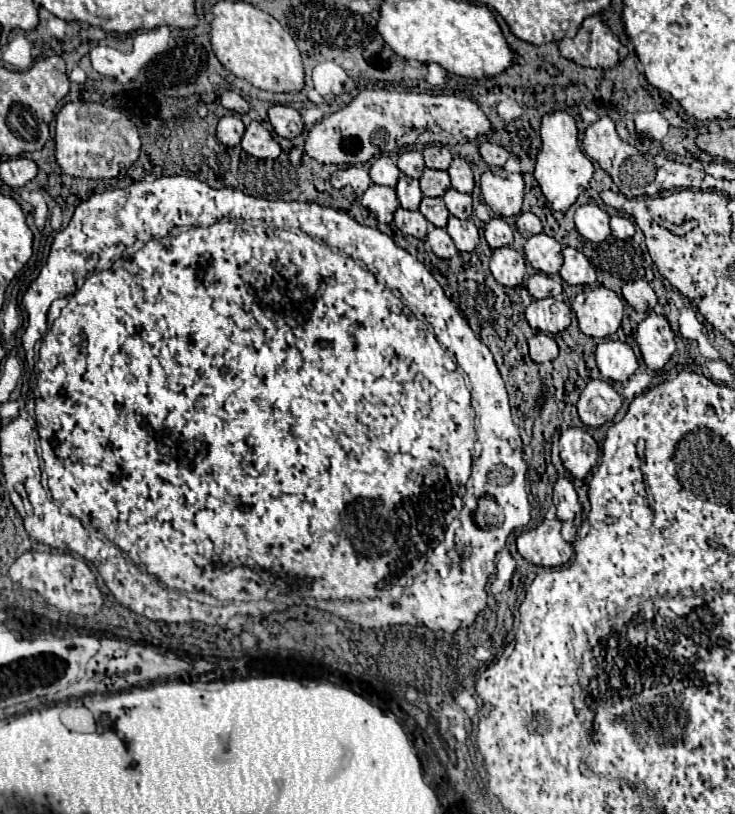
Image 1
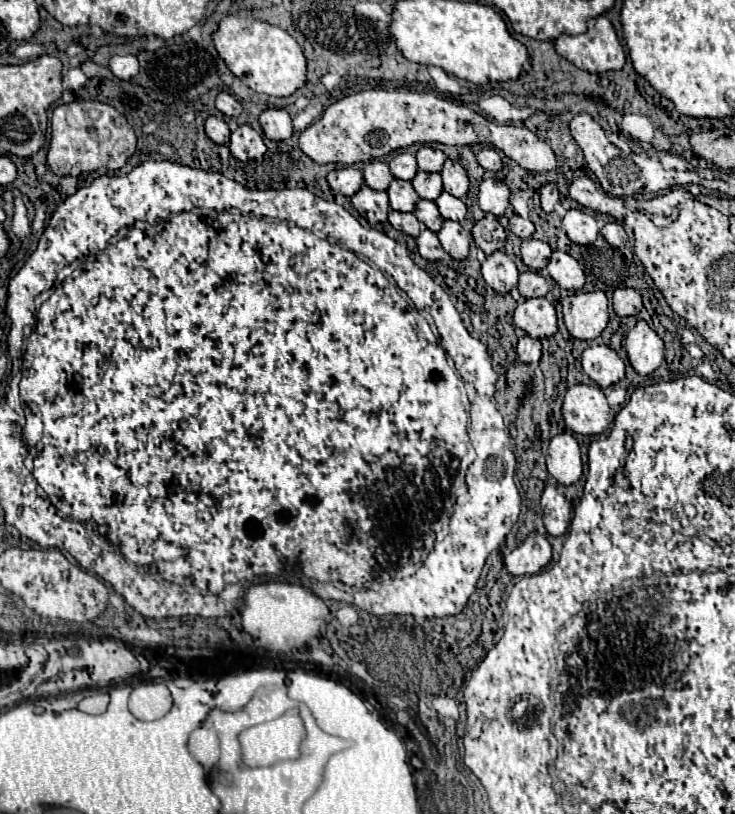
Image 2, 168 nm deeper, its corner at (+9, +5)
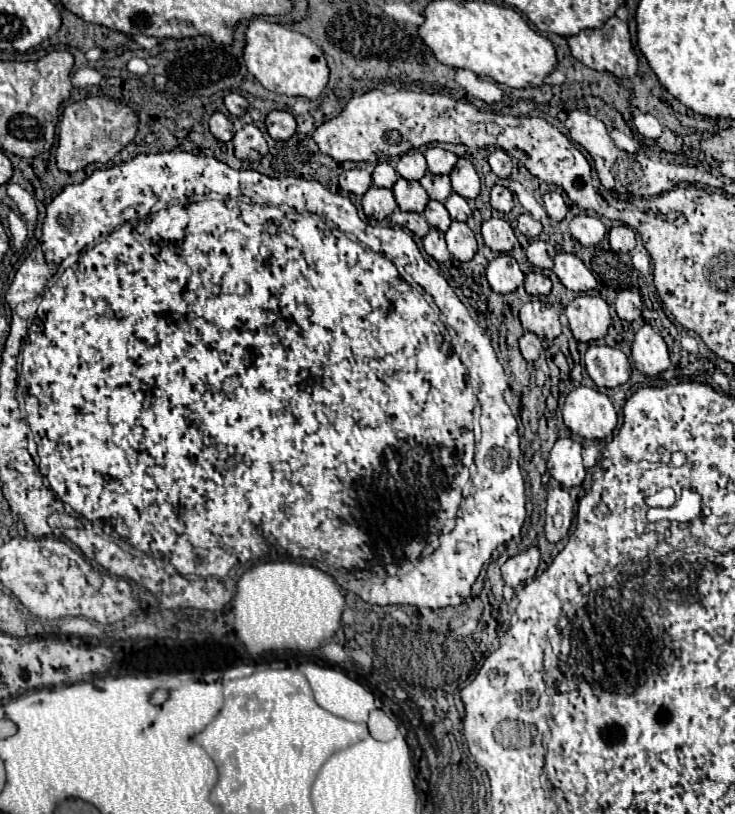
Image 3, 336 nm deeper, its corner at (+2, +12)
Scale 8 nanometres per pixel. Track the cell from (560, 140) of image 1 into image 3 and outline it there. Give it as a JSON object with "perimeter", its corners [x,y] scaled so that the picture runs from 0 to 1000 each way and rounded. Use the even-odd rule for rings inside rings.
{"perimeter":[[[747,235],[739,240],[739,254],[752,271],[763,271],[771,264],[771,252],[758,235]]]}

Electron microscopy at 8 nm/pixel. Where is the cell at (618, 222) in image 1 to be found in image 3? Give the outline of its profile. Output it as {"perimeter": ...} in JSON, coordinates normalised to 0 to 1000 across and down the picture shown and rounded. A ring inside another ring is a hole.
{"perimeter":[[[850,276],[834,279],[829,284],[829,299],[837,311],[856,311],[864,306],[864,286]]]}

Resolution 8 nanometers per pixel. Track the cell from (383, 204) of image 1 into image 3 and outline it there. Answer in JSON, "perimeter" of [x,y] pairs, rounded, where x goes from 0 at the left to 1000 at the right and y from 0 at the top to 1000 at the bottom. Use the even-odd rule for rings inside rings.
{"perimeter":[[[505,230],[497,240],[494,240],[494,262],[502,271],[513,271],[518,274],[521,269],[527,269],[537,257],[537,242],[532,232],[518,232],[518,230]]]}

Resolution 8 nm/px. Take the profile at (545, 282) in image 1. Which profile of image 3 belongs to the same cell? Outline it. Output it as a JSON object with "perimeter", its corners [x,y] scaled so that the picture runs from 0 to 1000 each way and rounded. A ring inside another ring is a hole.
{"perimeter":[[[722,333],[720,338],[714,338],[714,357],[720,362],[747,362],[750,357],[750,345],[747,340],[741,340],[733,333]]]}

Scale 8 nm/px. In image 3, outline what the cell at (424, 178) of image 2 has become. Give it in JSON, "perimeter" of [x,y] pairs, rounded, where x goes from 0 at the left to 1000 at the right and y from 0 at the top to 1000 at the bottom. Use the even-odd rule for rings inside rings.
{"perimeter":[[[578,213],[578,217],[570,222],[573,230],[581,235],[584,244],[592,244],[592,247],[605,247],[611,240],[614,240],[614,222],[608,215],[589,215],[589,213]]]}

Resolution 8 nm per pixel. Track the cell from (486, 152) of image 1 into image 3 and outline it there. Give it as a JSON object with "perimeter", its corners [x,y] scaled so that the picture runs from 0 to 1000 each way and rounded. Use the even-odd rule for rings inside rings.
{"perimeter":[[[673,183],[665,190],[665,203],[679,220],[690,220],[695,215],[695,193],[684,183]]]}

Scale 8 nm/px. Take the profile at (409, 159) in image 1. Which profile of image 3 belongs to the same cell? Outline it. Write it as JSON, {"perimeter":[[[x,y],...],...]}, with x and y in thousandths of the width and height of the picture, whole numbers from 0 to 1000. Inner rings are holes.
{"perimeter":[[[556,186],[556,188],[546,190],[546,195],[540,198],[537,208],[548,220],[570,222],[581,213],[581,198],[578,198],[573,186]]]}

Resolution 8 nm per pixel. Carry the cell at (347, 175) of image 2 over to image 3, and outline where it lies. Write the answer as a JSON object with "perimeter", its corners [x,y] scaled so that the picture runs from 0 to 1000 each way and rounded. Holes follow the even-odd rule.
{"perimeter":[[[478,208],[461,215],[461,230],[480,240],[497,240],[505,227],[507,227],[507,220],[497,208]]]}

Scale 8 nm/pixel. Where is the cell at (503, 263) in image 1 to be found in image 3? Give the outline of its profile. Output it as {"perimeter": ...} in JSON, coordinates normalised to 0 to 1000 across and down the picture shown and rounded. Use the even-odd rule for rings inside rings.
{"perimeter":[[[679,313],[663,328],[663,345],[673,360],[687,362],[712,350],[712,335],[695,313]]]}

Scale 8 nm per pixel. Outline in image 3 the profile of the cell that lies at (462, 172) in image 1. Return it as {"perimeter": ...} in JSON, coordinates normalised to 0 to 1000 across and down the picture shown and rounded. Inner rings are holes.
{"perimeter":[[[624,195],[622,203],[616,205],[614,217],[614,230],[619,237],[624,237],[633,244],[646,244],[652,240],[654,232],[654,222],[652,215],[646,210],[646,205],[641,203],[641,198],[635,195]]]}

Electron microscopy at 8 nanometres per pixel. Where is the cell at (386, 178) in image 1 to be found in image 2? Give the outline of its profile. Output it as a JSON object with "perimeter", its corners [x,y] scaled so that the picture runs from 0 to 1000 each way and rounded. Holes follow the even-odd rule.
{"perimeter":[[[506,197],[495,201],[493,214],[495,214],[495,224],[509,233],[525,233],[531,229],[531,221],[536,219],[528,201],[520,197]]]}

